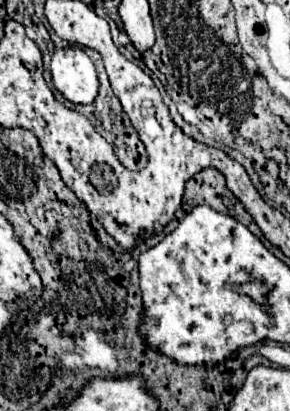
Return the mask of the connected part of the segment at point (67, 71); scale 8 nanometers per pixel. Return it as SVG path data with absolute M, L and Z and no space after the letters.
M66 46L52 56L52 82L74 104L92 104L98 94L98 76L92 60L80 46Z

